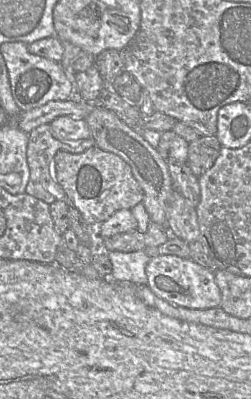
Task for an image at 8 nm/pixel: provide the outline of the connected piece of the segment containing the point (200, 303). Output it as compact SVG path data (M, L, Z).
M159 255L150 258L146 266L149 288L160 298L173 305L189 309L209 309L221 305L222 294L215 281L215 273L190 258Z

